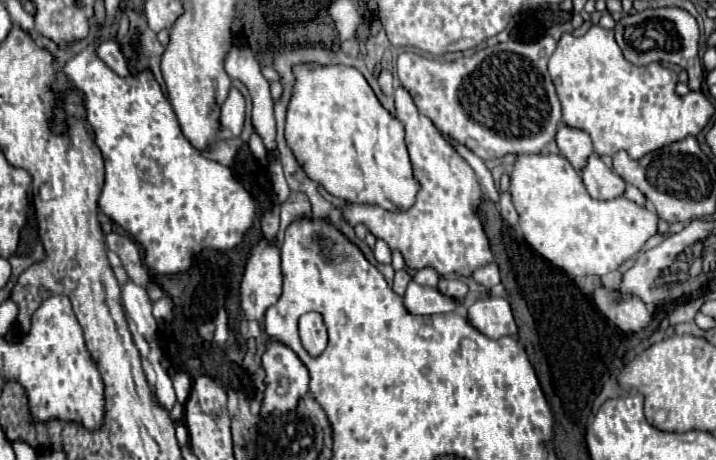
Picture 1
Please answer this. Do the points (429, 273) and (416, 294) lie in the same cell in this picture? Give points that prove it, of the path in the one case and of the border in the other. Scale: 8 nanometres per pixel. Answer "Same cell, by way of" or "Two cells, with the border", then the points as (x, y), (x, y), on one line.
Two cells, with the border (413, 280), (415, 281), (415, 283), (420, 283), (421, 285), (428, 285), (429, 287), (437, 288)

